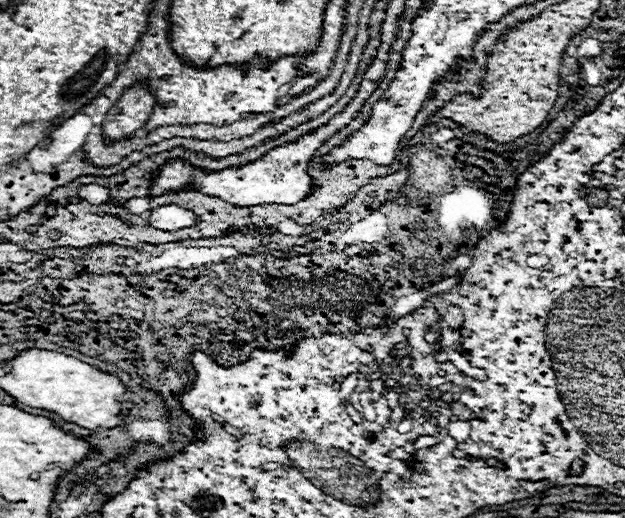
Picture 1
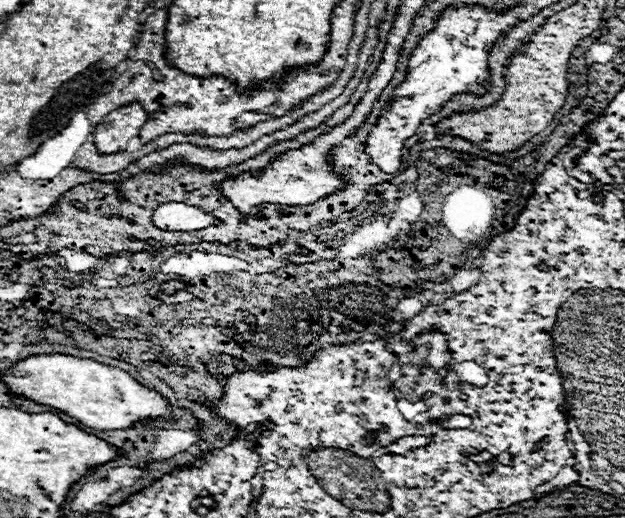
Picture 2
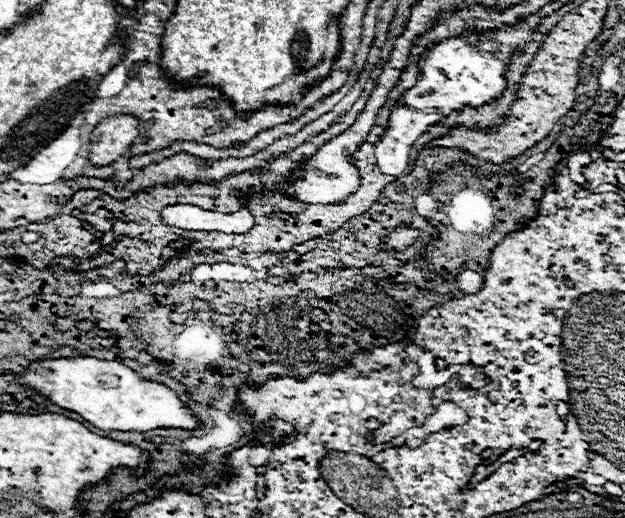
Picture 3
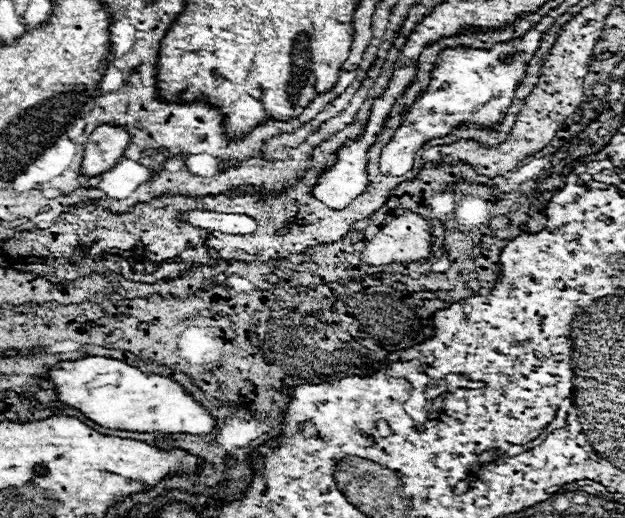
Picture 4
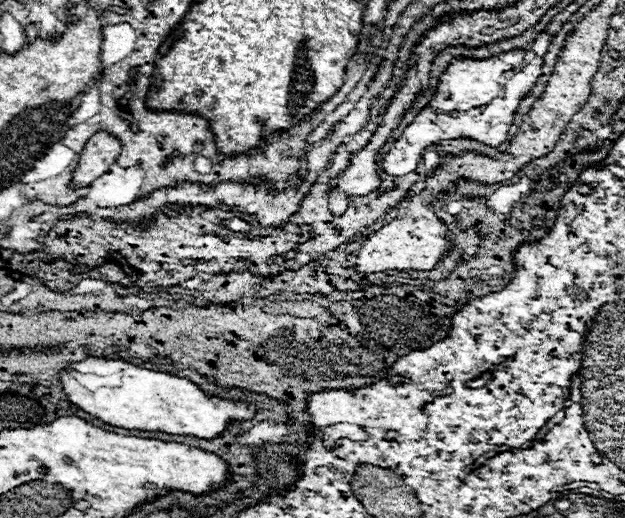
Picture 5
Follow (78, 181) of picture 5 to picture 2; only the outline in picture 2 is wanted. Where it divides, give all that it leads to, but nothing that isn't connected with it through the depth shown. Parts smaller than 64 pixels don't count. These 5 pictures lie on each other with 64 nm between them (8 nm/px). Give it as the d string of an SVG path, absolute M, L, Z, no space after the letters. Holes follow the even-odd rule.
M138 102L112 110L102 124L96 126L94 140L100 152L114 154L118 150L126 150L128 142L138 136L142 124L148 120L148 114Z

